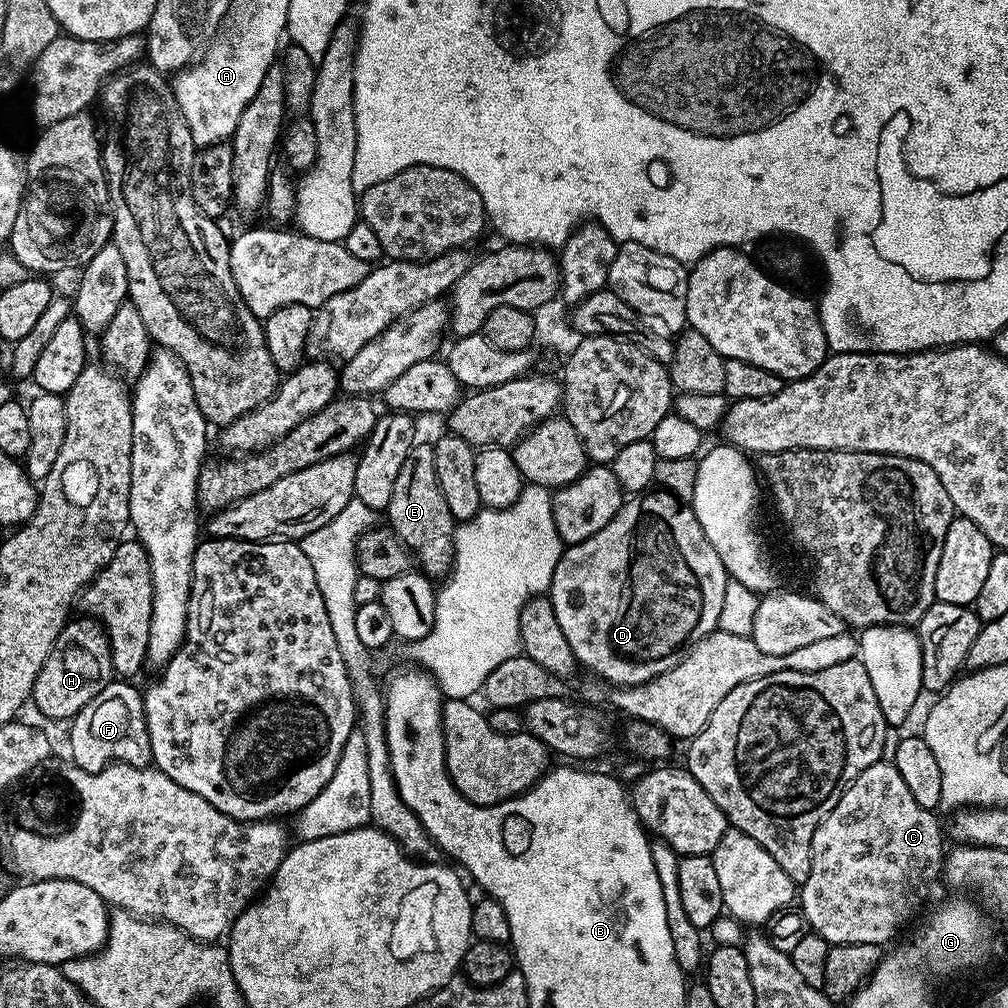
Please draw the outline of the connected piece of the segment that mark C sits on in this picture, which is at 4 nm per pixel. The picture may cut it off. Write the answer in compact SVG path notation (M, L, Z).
M881 762L862 770L852 779L852 783L845 788L842 798L838 798L838 806L826 814L826 818L814 830L812 839L812 857L810 858L810 878L799 885L798 888L798 908L808 919L808 927L811 931L817 932L828 945L833 944L878 944L887 945L887 940L892 940L896 936L896 931L919 910L924 904L924 899L928 896L928 891L932 888L935 880L939 881L944 867L944 857L946 855L946 836L942 831L942 824L936 821L937 813L931 808L918 806L914 802L914 797L910 795L910 790L906 787L906 782L902 782L902 774L890 762Z

